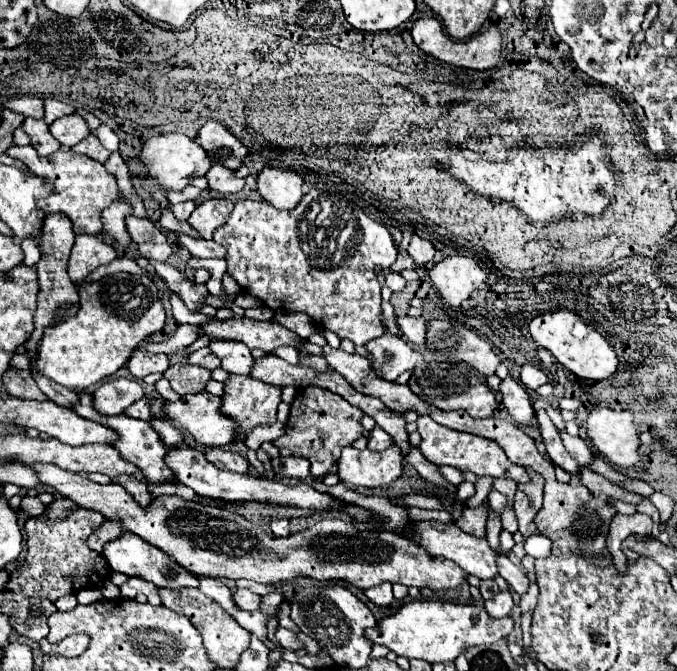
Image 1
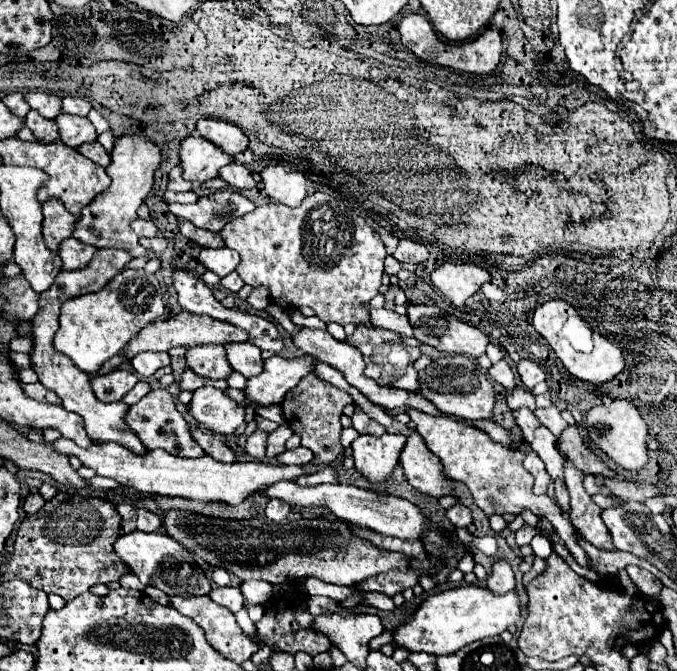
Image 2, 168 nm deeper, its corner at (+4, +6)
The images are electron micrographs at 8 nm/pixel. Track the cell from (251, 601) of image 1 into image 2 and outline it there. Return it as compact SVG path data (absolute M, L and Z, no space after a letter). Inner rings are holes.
M216 587L210 591L210 599L226 609L230 609L232 613L238 613L244 607L242 601L242 593L238 587Z

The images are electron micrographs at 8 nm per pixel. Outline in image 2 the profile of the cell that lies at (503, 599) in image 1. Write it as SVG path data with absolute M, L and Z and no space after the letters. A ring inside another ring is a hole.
M498 559L492 567L492 573L486 579L486 587L494 593L508 593L514 589L514 571L506 559Z

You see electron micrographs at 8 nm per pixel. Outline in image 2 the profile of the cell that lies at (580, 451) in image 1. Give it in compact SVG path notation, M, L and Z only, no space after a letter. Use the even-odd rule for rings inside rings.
M550 405L550 407L546 407L546 409L536 409L534 411L534 415L538 417L538 421L544 425L544 427L548 427L556 437L560 437L560 433L566 429L566 421L562 419L562 415L560 415L560 409L556 407L556 405Z

